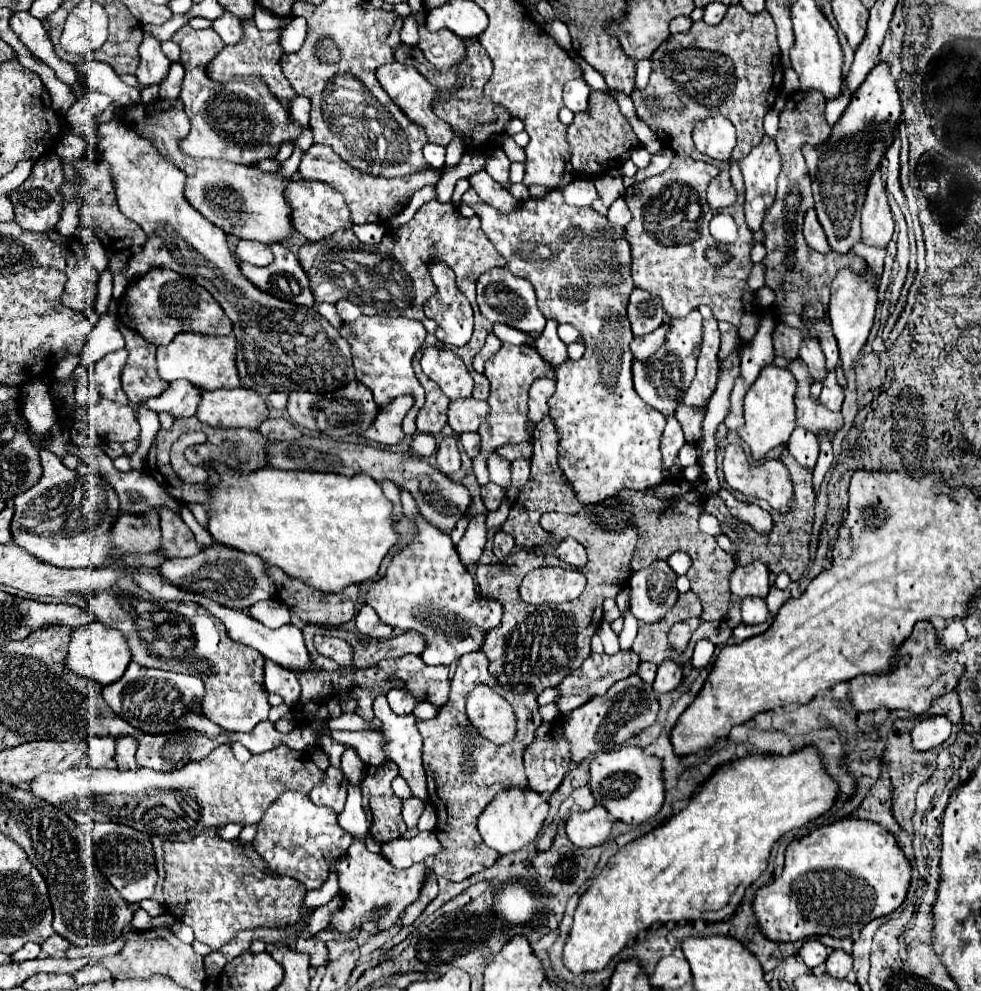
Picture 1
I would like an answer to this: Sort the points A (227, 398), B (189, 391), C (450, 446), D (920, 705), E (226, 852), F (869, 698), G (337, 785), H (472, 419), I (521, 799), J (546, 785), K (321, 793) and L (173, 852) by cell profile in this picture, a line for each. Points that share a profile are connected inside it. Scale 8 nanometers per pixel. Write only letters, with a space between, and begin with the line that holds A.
A
B
C
D F
E L
G K
H
I
J

